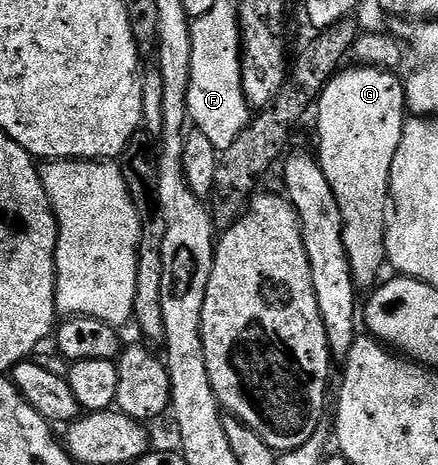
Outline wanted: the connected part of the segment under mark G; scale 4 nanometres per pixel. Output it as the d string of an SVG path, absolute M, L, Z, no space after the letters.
M354 67L337 71L319 95L317 155L321 170L325 170L325 178L329 178L329 186L333 186L333 194L341 206L343 241L351 273L360 289L370 289L380 279L379 271L389 260L385 237L389 232L391 167L397 146L403 141L403 122L409 113L404 81L398 80L394 71Z

